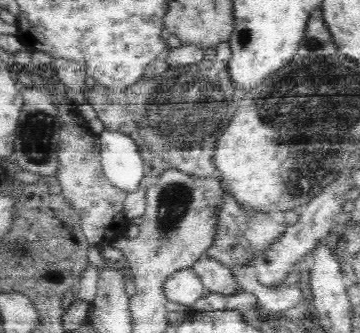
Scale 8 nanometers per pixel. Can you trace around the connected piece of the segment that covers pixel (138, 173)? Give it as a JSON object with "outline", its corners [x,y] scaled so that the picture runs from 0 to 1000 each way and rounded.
{"outline":[[[294,390],[272,414],[283,441],[281,502],[300,550],[358,583],[381,577],[406,526],[378,426],[333,396]]]}

